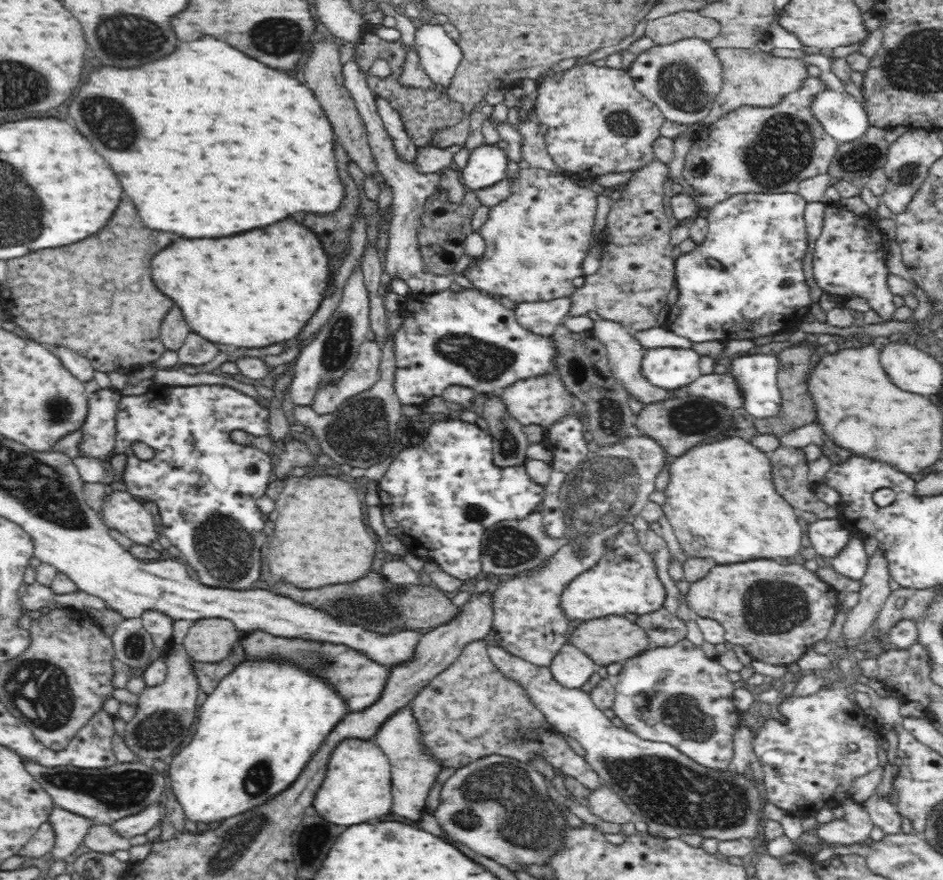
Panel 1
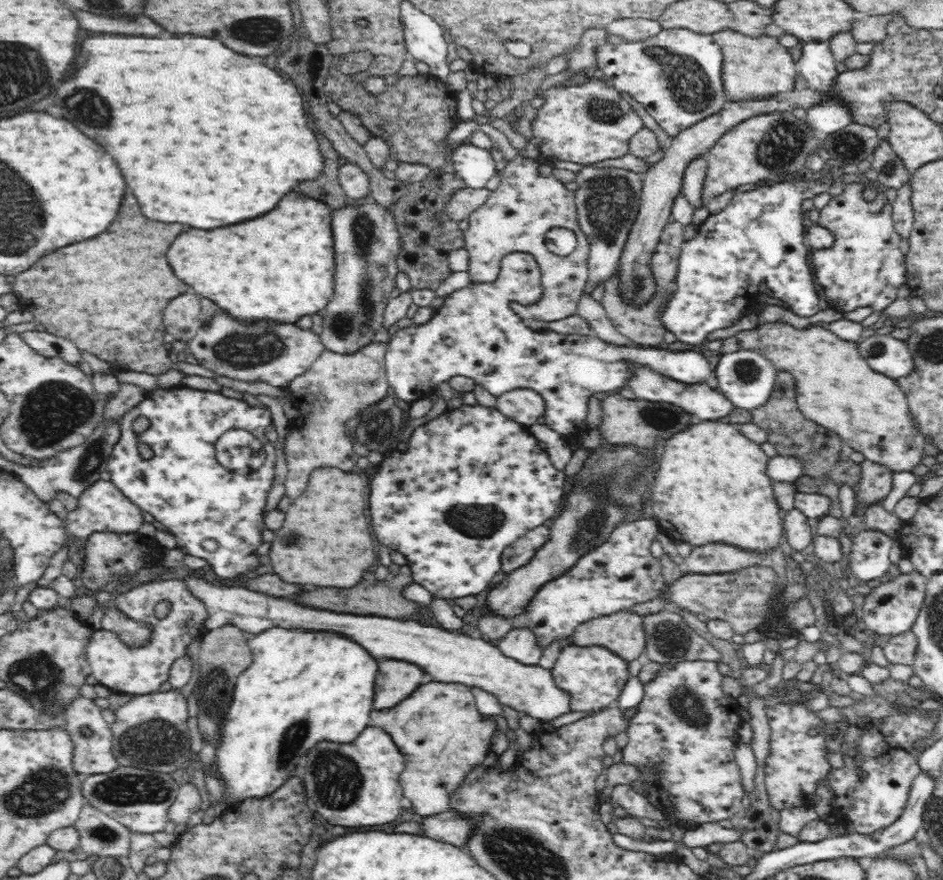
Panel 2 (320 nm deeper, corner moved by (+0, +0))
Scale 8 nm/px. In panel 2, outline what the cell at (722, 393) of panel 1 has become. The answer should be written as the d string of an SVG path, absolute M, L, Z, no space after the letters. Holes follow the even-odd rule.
M638 366L634 370L633 378L628 382L628 388L636 394L638 400L674 404L695 418L698 416L700 420L718 420L718 418L728 416L735 408L722 393L706 385L706 383L684 384L677 380L666 380L666 376L656 373L646 366Z

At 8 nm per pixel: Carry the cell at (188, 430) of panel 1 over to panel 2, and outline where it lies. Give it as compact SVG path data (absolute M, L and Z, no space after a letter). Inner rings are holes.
M181 385L158 388L122 416L122 436L106 460L110 480L132 503L164 524L177 538L178 546L186 547L190 555L212 564L220 578L235 578L244 574L246 568L258 564L254 550L263 543L265 524L262 518L274 482L278 451L277 444L268 440L264 433L272 422L270 409L251 406L242 399ZM138 417L150 421L150 426L141 434L132 429ZM232 429L246 430L262 443L266 460L258 470L240 473L228 470L218 462L216 441ZM141 442L153 450L150 459L140 455L138 445ZM204 542L214 542L216 548L210 552L202 546Z

